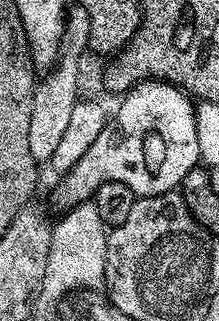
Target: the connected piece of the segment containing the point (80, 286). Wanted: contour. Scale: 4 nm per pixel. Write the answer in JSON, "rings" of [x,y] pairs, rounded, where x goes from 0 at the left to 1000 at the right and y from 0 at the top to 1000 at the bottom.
{"rings":[[[361,642],[311,667],[306,685],[247,688],[233,717],[233,788],[205,816],[205,866],[178,903],[174,931],[251,947],[269,931],[320,925],[365,903],[452,903],[479,885],[479,816],[489,813],[489,726],[498,710],[470,698],[429,642]]]}

